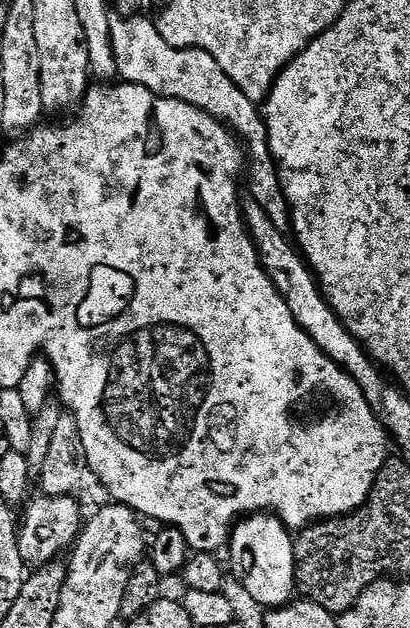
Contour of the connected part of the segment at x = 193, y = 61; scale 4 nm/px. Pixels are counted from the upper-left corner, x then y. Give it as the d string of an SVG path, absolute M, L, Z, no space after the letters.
M119 16L111 25L113 56L116 57L118 77L132 86L149 88L151 93L158 97L188 102L190 106L196 106L206 114L213 115L236 133L241 132L249 142L252 154L257 156L257 162L265 176L265 194L257 198L262 213L267 215L277 228L288 229L290 201L282 193L282 179L268 144L266 119L260 111L257 112L251 100L252 95L237 88L237 84L233 84L233 80L225 76L221 64L217 64L217 60L209 56L209 52L194 48L178 50L163 39L158 25L152 19L150 22L147 18L139 17Z

